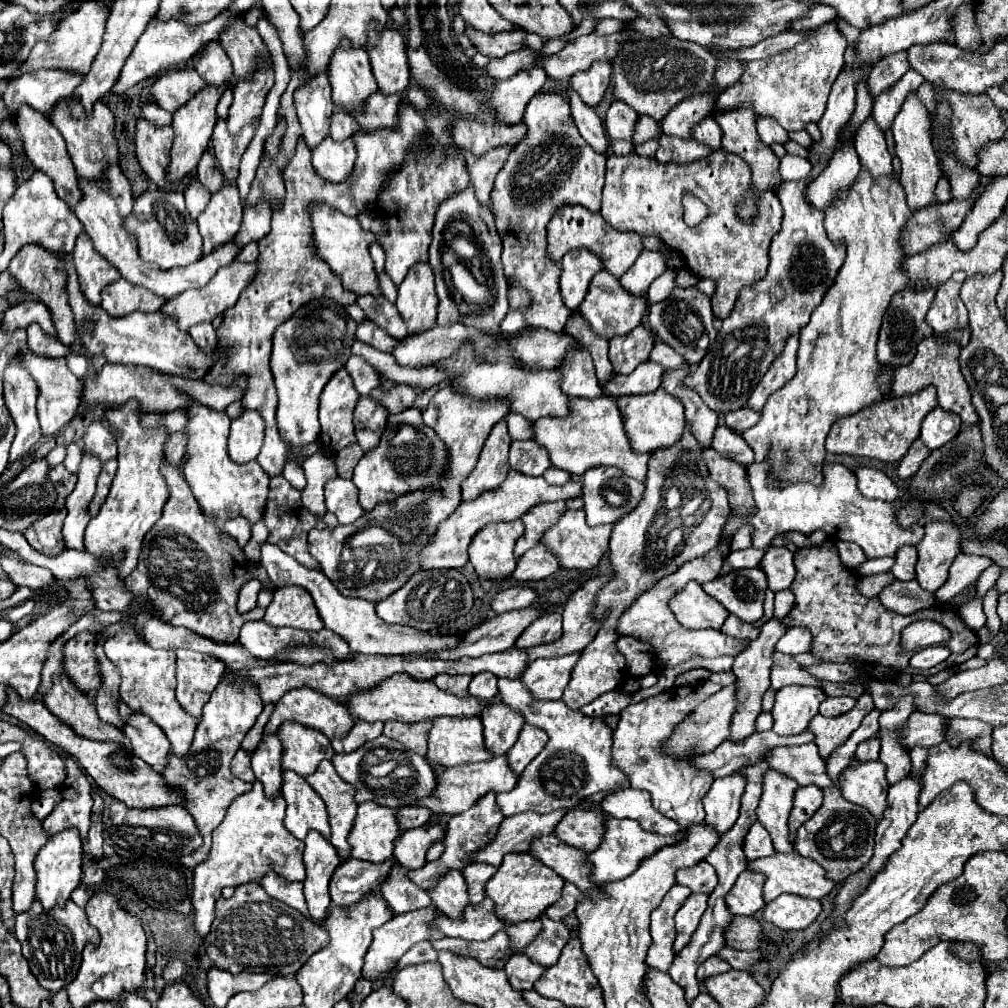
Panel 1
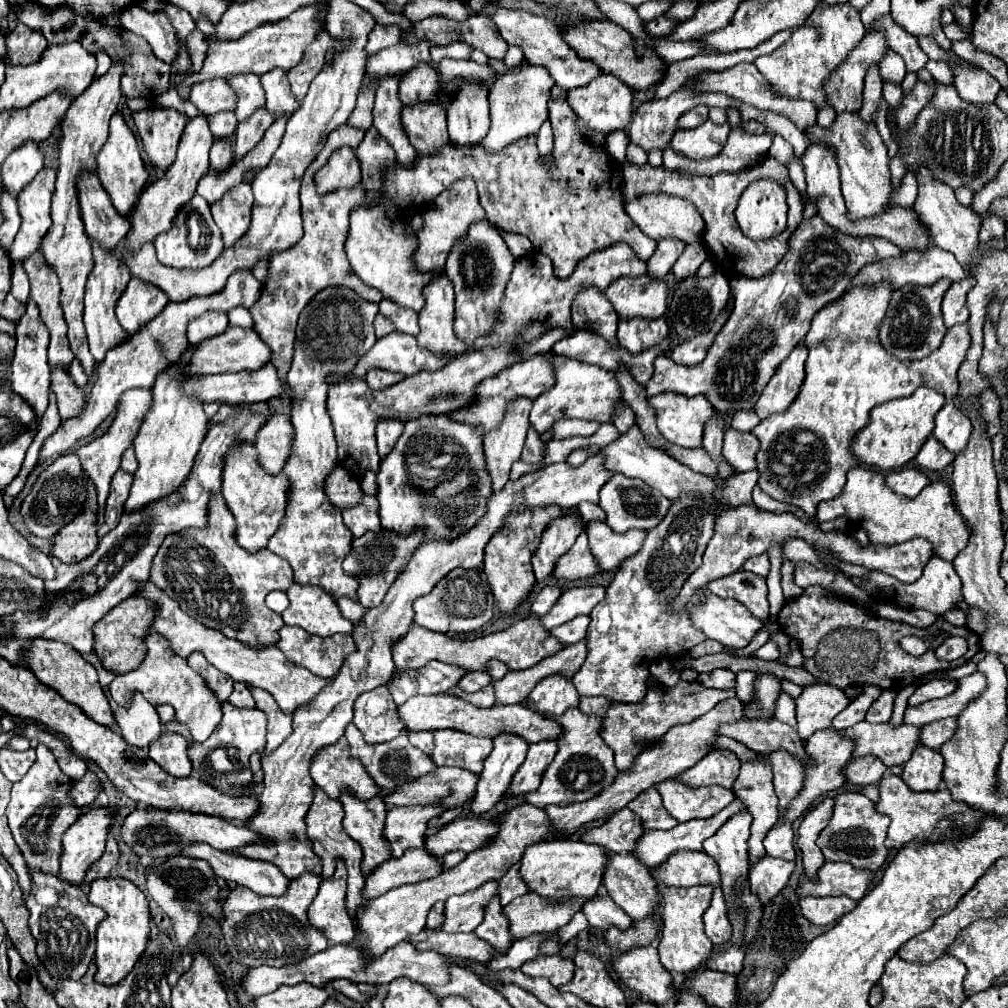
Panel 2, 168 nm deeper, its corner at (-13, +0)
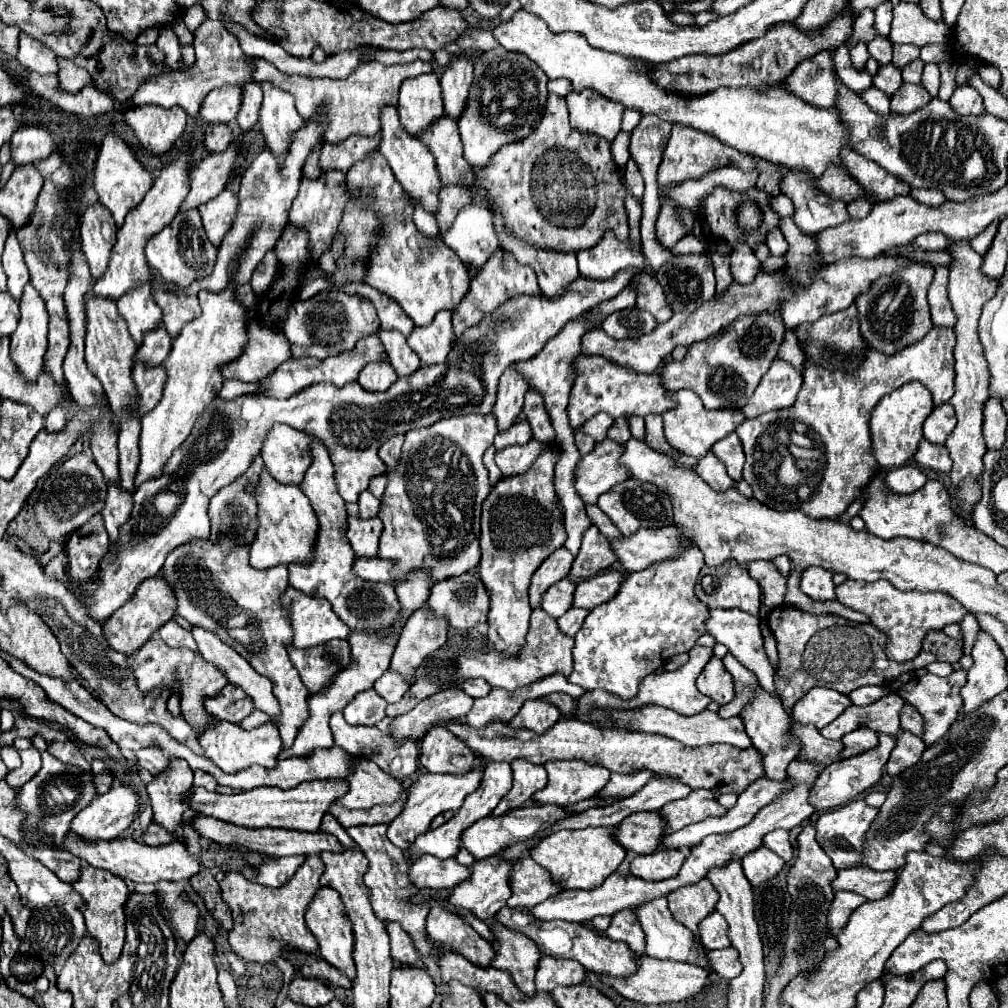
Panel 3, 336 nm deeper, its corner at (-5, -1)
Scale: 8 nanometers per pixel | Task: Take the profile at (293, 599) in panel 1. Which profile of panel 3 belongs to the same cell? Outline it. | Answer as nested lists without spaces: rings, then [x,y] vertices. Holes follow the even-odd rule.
[[[289,587],[283,595],[293,625],[293,645],[297,649],[315,647],[331,639],[347,639],[351,629],[333,613],[331,603],[323,597],[311,597]]]

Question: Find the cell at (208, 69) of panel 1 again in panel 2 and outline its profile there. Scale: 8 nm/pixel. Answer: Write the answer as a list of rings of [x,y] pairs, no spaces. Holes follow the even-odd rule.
[[[231,74],[231,78],[225,78],[225,80],[235,90],[235,96],[237,96],[235,116],[239,122],[251,116],[255,108],[265,104],[265,94],[257,74]]]

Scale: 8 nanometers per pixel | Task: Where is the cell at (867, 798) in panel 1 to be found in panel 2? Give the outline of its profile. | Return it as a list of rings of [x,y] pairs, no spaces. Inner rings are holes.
[[[885,774],[879,780],[877,788],[879,788],[879,802],[875,804],[875,810],[879,810],[879,814],[885,814],[891,818],[887,832],[889,832],[889,838],[895,840],[897,844],[907,844],[913,840],[935,840],[937,838],[935,822],[939,822],[945,816],[953,816],[965,832],[971,832],[975,828],[975,824],[979,822],[979,818],[987,816],[985,812],[973,810],[963,802],[955,802],[947,790],[937,790],[937,792],[927,792],[927,794],[911,792],[905,786],[905,782],[895,774]]]

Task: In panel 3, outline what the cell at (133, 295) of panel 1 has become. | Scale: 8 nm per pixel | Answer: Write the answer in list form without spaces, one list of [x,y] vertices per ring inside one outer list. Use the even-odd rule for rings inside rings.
[[[143,285],[123,295],[117,301],[117,307],[119,307],[119,315],[127,321],[129,333],[137,345],[139,339],[143,339],[143,331],[151,331],[155,323],[161,323],[161,311],[151,297],[151,285]]]

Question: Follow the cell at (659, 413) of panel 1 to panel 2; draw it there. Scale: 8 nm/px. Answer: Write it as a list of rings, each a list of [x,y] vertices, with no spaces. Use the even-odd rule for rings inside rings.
[[[663,392],[649,398],[649,406],[655,410],[657,428],[665,440],[681,448],[701,446],[703,424],[713,414],[707,398]]]

